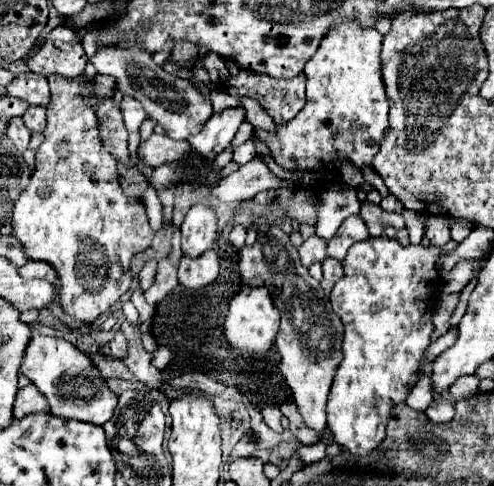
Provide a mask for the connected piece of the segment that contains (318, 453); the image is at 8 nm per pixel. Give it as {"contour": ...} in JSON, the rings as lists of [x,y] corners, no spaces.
{"contour":[[[317,442],[317,444],[313,444],[313,446],[301,446],[301,448],[297,450],[297,454],[299,454],[299,458],[301,458],[305,464],[315,462],[315,460],[321,460],[321,458],[325,458],[325,444],[323,444],[323,442]]]}

